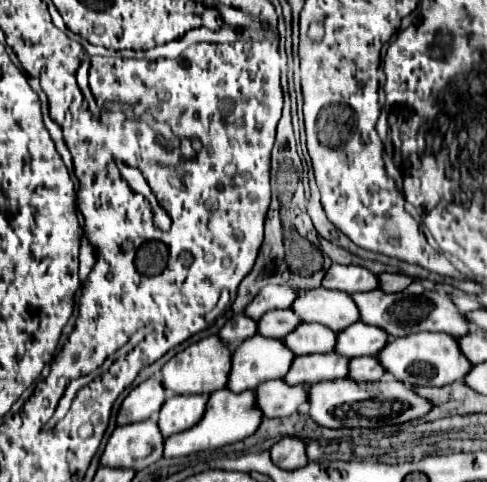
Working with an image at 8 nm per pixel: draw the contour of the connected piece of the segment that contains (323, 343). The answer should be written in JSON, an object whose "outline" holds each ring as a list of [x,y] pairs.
{"outline":[[[300,324],[294,332],[290,332],[284,340],[286,346],[294,354],[318,354],[318,352],[334,352],[338,332],[322,326],[322,324]]]}

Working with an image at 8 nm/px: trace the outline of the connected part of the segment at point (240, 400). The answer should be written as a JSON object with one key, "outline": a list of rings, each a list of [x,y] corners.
{"outline":[[[222,388],[218,392],[210,394],[206,412],[202,416],[202,420],[186,430],[186,432],[178,432],[170,438],[166,438],[164,442],[164,456],[166,458],[176,458],[176,456],[188,456],[194,452],[202,452],[202,450],[210,450],[210,448],[220,448],[226,444],[234,444],[238,440],[244,440],[248,436],[252,436],[258,426],[262,424],[262,410],[256,404],[256,392],[254,390],[246,390],[240,394],[234,394],[228,388]]]}

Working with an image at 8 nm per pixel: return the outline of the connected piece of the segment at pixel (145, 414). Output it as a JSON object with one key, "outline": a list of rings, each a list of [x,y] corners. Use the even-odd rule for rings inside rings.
{"outline":[[[148,378],[138,384],[122,402],[118,412],[118,424],[130,424],[150,418],[154,412],[160,412],[162,404],[166,402],[166,390],[162,382]]]}

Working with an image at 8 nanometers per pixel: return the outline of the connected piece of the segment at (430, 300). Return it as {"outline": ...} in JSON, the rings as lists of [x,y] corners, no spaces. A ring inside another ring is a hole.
{"outline":[[[414,282],[408,290],[398,294],[386,294],[382,290],[374,292],[358,292],[352,296],[354,302],[360,308],[360,318],[366,324],[380,326],[388,332],[390,340],[416,334],[416,332],[450,332],[450,336],[464,336],[470,328],[470,322],[466,316],[456,308],[452,298],[448,294],[440,294],[436,290],[426,290],[420,286],[420,282]]]}

